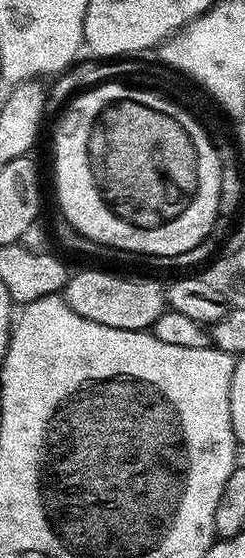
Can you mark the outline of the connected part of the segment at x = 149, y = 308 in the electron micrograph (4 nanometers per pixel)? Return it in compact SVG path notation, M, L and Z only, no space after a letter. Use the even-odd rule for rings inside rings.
M76 271L65 283L63 298L79 317L124 331L149 331L154 321L167 309L167 291L153 279L132 279L109 271Z

